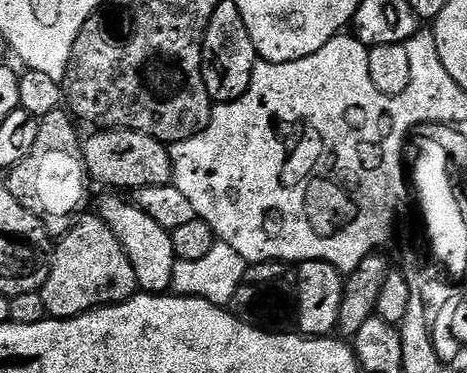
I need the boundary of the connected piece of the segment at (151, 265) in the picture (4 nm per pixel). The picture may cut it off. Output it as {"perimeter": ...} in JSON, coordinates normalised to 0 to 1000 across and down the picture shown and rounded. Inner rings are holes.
{"perimeter":[[[242,525],[251,531],[225,531],[216,542],[218,563],[212,579],[246,622],[246,643],[268,660],[272,697],[281,697],[281,718],[289,718],[289,751],[296,769],[315,788],[355,786],[370,764],[370,732],[375,708],[381,702],[370,662],[370,633],[364,619],[353,617],[300,552],[281,547],[274,528]]]}

